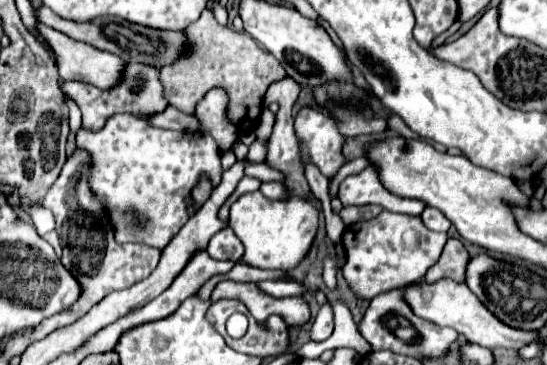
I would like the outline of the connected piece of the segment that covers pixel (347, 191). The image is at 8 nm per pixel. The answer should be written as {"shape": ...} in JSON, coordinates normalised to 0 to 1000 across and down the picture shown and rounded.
{"shape":[[[662,466],[658,477],[644,477],[629,488],[618,510],[618,548],[625,564],[665,564],[665,559],[691,559],[724,586],[768,592],[775,564],[768,553],[753,553],[746,542],[724,542],[709,532],[695,499],[687,499],[687,477],[680,466]]]}

